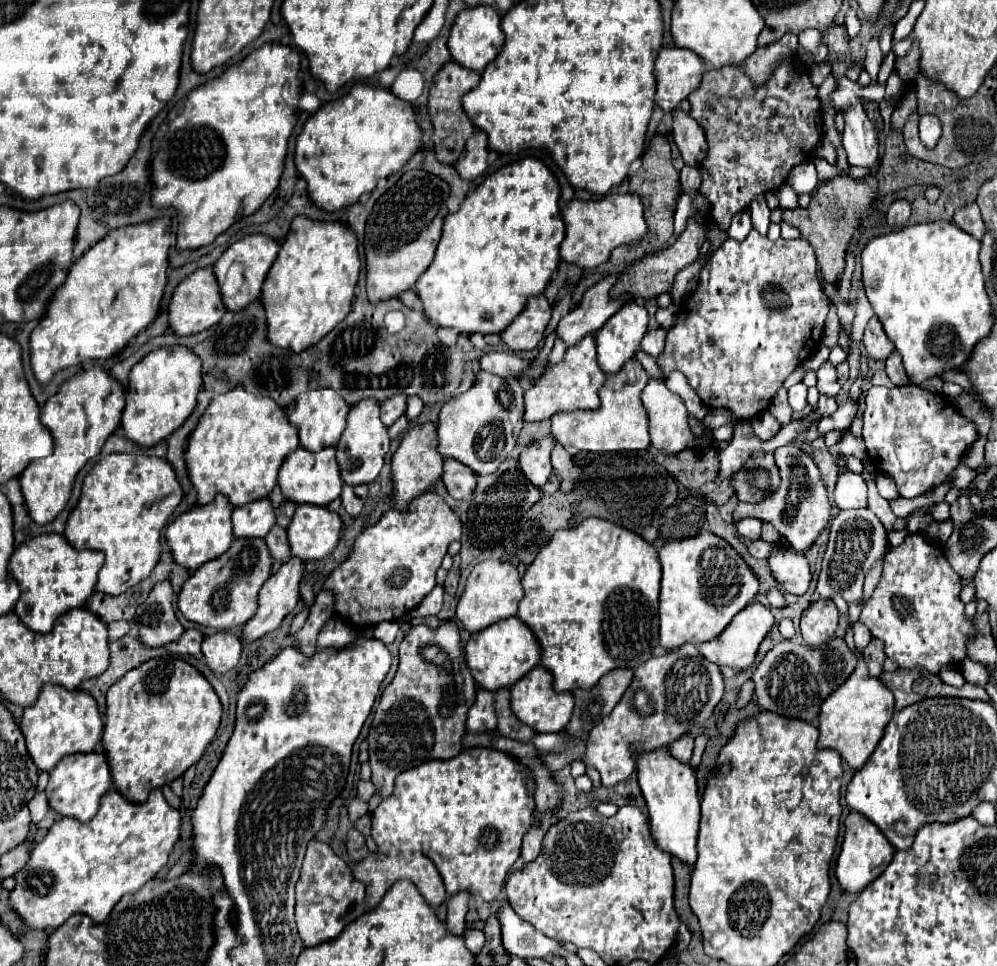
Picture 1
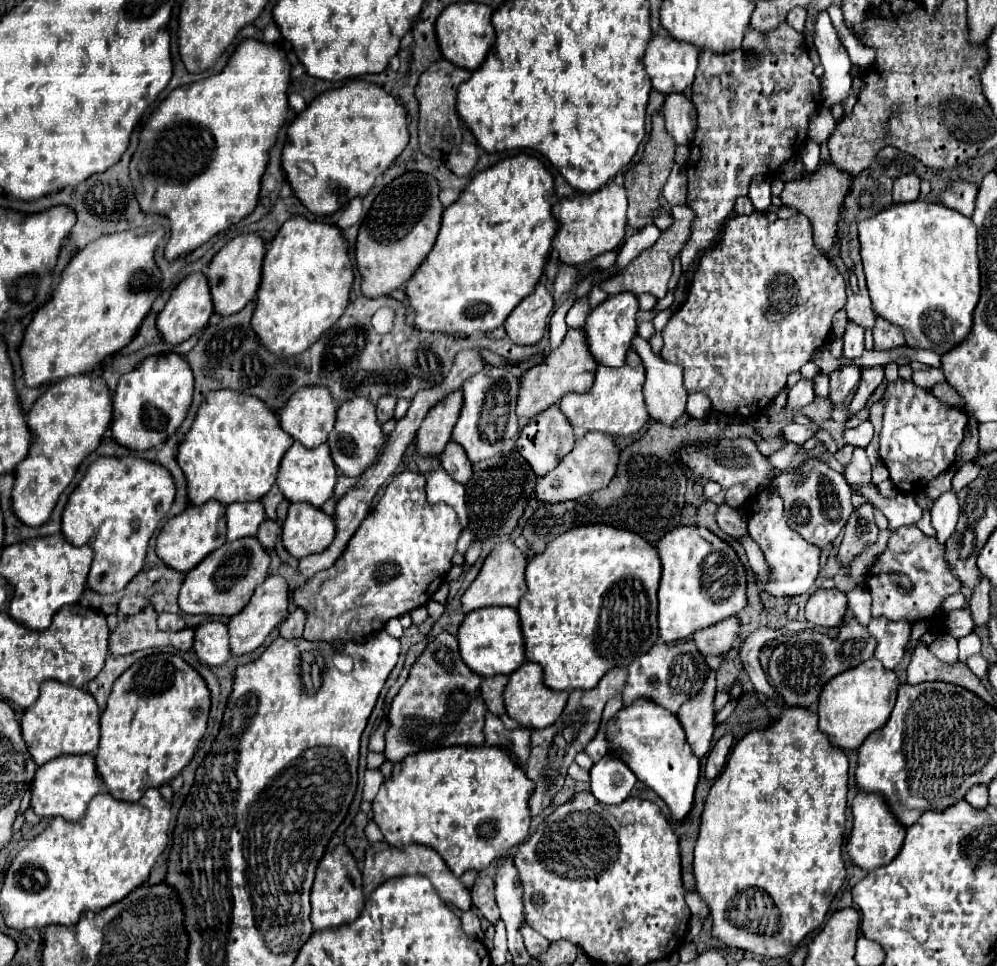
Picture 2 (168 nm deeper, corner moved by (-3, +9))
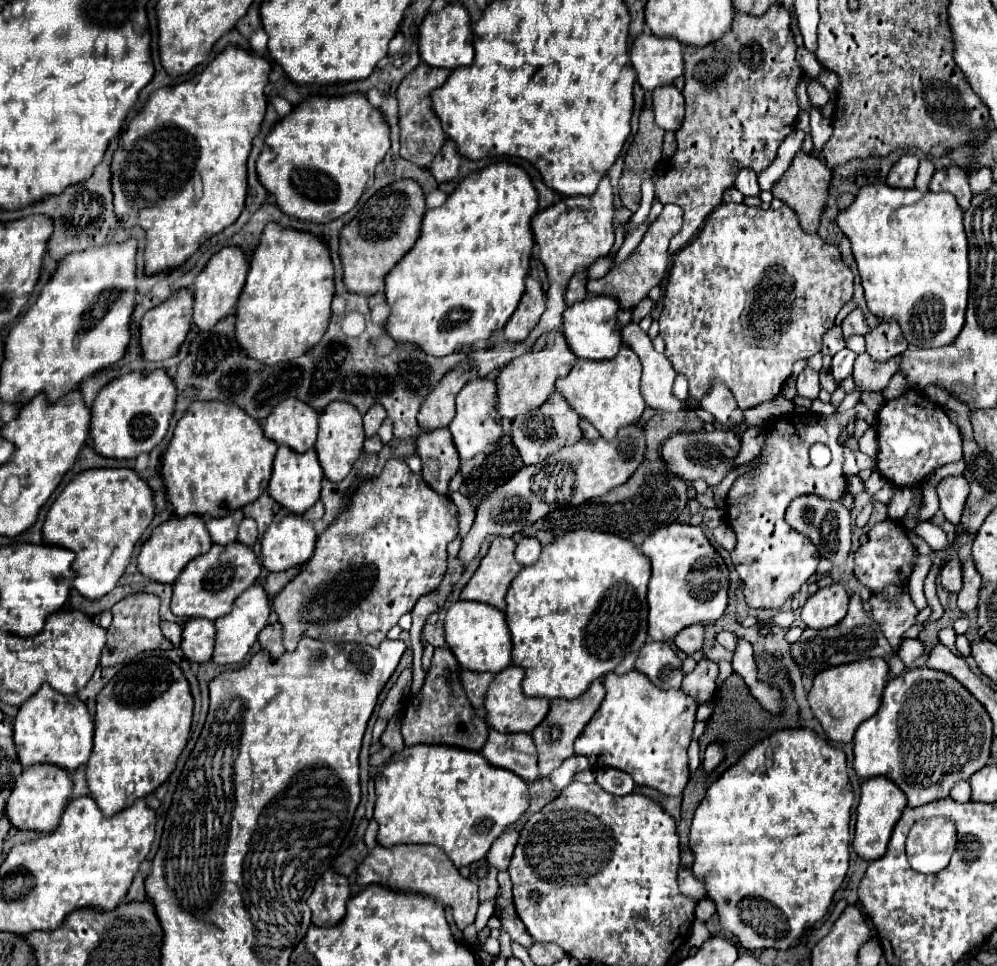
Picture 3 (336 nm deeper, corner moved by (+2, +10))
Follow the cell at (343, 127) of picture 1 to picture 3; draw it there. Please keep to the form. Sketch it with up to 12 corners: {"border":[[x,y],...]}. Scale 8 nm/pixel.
{"border":[[363,94],[313,96],[265,138],[277,208],[349,212],[389,150]]}

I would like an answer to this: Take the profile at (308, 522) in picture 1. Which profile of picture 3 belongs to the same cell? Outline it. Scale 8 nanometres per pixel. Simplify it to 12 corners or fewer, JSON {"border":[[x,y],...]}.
{"border":[[301,516],[271,522],[261,566],[285,572],[305,564],[317,534]]}

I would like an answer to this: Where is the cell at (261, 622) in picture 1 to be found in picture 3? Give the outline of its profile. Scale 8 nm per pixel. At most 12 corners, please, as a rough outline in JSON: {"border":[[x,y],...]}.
{"border":[[261,586],[215,620],[217,664],[247,658],[271,614]]}

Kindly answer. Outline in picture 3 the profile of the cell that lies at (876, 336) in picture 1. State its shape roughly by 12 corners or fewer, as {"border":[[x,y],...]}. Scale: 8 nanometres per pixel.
{"border":[[895,320],[879,322],[865,336],[875,362],[909,346]]}

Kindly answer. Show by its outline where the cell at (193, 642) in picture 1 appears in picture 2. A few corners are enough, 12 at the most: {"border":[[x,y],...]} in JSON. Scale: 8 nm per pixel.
{"border":[[140,595],[118,603],[110,653],[172,645],[188,651],[194,629],[156,627],[156,611]]}

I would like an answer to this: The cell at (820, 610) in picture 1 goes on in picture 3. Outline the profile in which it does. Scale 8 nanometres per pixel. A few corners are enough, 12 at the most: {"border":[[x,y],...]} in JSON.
{"border":[[819,588],[801,610],[807,628],[829,628],[845,618],[847,590]]}

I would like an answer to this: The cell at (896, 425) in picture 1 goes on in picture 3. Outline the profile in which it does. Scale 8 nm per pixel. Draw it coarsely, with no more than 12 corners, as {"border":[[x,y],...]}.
{"border":[[909,390],[879,410],[877,468],[917,486],[961,460],[961,432]]}

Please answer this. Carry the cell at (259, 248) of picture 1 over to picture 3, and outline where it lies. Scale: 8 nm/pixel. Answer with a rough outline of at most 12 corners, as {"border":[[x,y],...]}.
{"border":[[237,246],[193,282],[193,324],[205,332],[235,310],[249,266]]}

